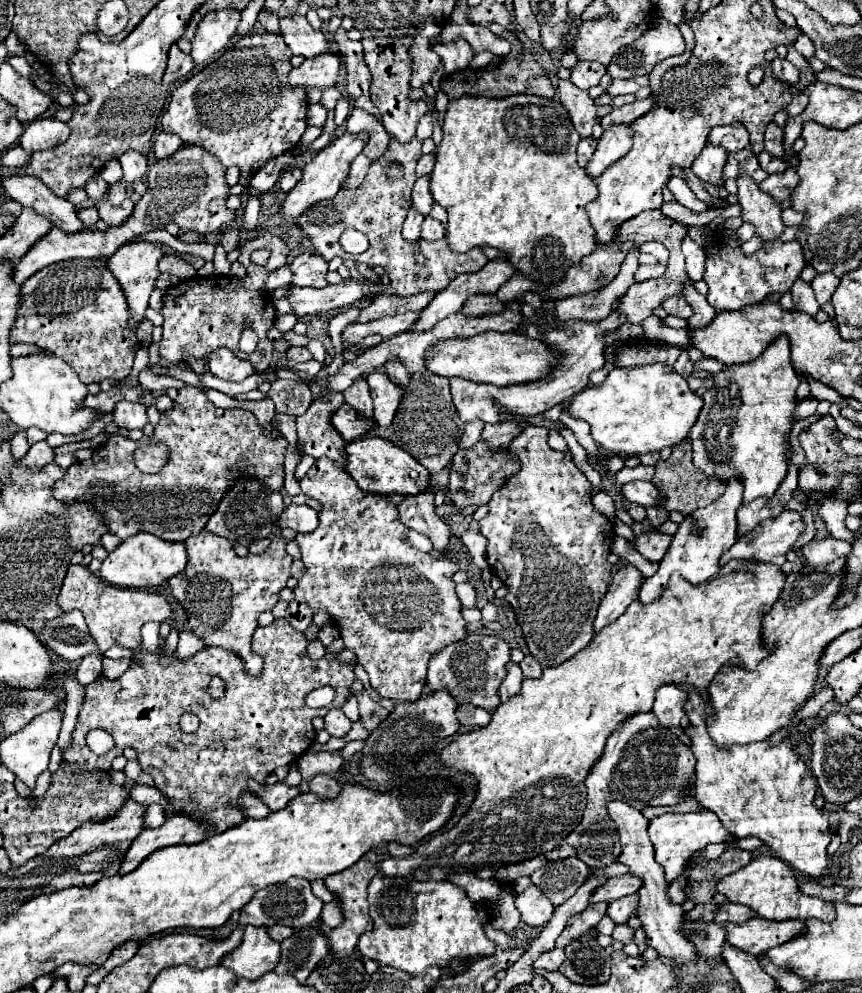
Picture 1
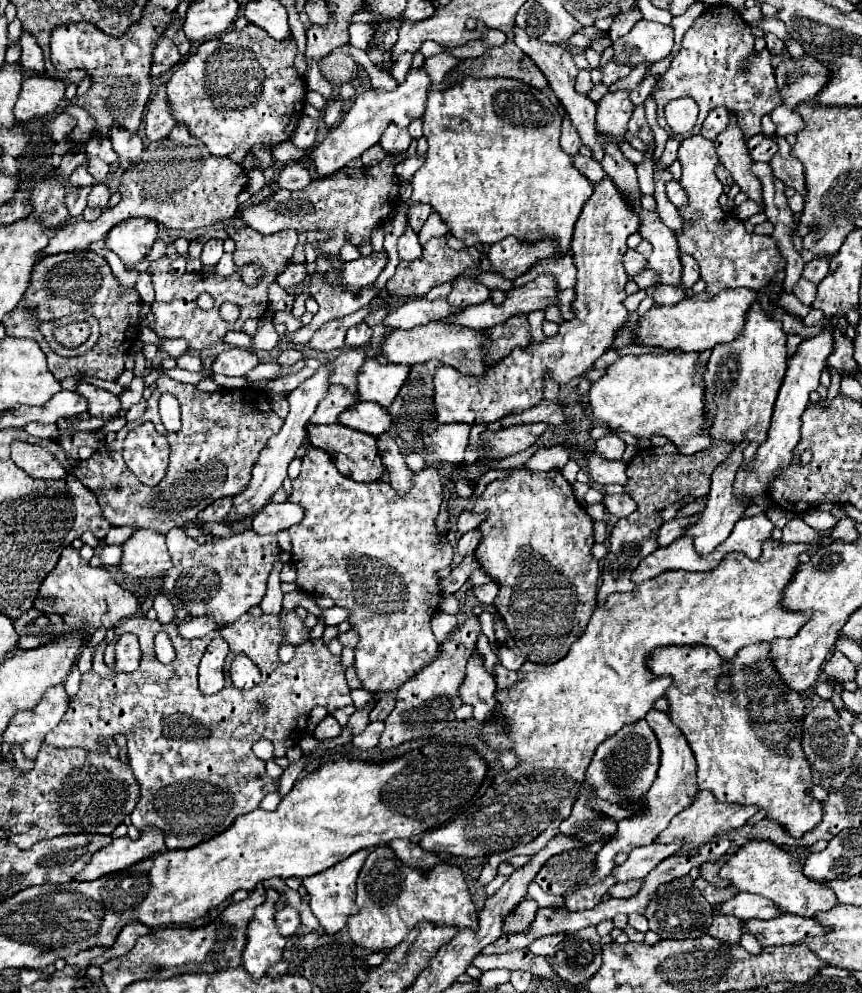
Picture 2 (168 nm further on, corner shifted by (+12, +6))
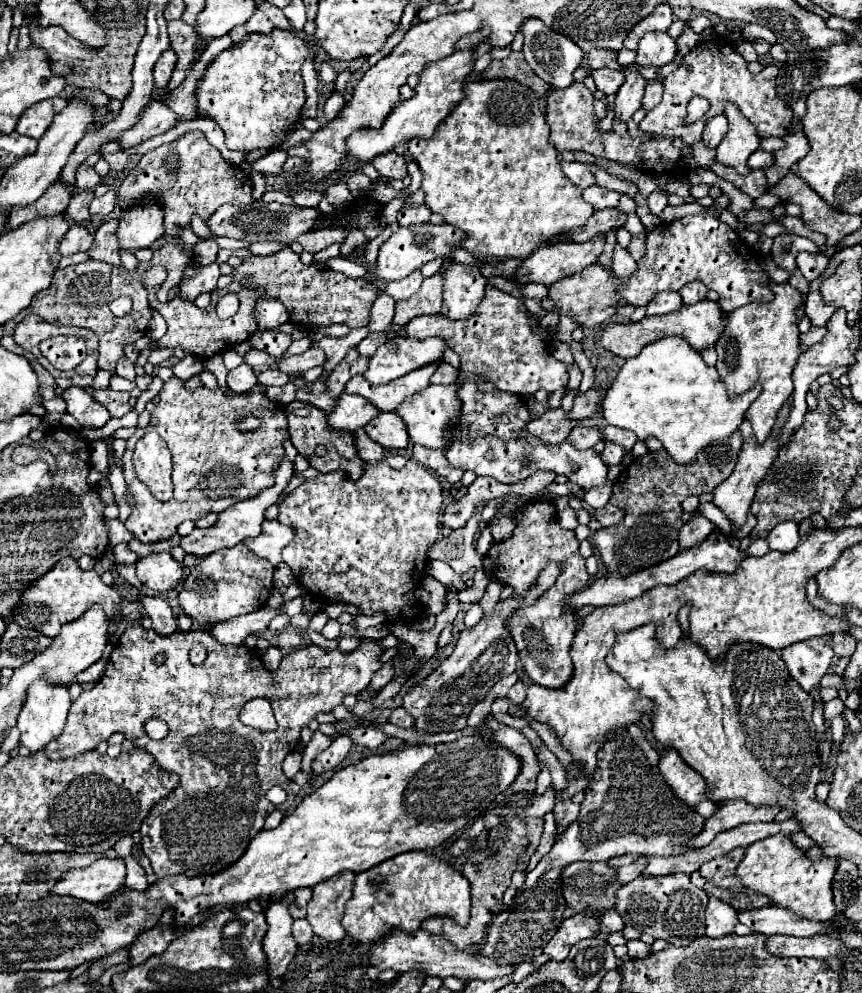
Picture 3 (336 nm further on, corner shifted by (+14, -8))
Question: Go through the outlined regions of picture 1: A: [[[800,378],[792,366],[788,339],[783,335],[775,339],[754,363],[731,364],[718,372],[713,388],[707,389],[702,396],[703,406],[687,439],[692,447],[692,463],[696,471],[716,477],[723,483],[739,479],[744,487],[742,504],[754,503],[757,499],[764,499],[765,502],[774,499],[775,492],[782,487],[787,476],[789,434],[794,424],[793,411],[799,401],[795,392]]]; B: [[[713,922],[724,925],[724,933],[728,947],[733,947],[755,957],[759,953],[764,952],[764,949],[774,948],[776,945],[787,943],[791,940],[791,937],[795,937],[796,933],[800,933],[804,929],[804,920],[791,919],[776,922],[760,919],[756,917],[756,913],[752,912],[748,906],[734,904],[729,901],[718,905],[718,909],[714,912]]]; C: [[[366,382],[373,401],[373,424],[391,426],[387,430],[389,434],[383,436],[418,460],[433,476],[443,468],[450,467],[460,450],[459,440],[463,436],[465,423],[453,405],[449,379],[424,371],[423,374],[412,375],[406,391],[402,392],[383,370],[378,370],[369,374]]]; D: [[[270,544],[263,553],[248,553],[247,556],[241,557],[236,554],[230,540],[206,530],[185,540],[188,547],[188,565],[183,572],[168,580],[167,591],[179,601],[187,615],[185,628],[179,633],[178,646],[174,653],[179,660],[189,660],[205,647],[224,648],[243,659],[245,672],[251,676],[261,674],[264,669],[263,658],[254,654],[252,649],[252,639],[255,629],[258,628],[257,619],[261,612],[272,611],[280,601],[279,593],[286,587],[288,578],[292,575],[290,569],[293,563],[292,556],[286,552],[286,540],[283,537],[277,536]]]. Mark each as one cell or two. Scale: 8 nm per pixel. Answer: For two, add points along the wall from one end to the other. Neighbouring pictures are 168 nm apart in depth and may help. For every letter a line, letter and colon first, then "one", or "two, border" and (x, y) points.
A: one
B: two, border (755, 917), (750, 917), (738, 923), (727, 921), (723, 924)
C: two, border (403, 392), (394, 412), (391, 425)
D: two, border (185, 628), (187, 627), (206, 646)

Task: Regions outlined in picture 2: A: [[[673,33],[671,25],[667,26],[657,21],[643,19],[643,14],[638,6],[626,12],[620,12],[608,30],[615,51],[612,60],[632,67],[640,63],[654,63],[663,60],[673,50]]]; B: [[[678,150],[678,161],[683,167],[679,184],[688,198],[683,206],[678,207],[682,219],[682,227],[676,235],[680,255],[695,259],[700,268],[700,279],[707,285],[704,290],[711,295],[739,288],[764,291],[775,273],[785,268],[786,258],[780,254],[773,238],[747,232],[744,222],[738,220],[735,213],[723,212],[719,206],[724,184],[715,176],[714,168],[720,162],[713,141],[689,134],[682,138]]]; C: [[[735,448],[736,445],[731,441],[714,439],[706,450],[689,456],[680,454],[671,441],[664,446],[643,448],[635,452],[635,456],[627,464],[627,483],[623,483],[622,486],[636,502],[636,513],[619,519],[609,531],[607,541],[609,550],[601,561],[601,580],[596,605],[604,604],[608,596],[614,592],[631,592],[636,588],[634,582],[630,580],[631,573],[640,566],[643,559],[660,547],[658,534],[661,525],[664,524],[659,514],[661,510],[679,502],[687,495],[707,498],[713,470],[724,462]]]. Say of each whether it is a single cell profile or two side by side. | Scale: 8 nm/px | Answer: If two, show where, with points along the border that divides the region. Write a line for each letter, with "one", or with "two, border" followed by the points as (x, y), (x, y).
A: two, border (642, 19), (627, 33), (612, 43)
B: one
C: one

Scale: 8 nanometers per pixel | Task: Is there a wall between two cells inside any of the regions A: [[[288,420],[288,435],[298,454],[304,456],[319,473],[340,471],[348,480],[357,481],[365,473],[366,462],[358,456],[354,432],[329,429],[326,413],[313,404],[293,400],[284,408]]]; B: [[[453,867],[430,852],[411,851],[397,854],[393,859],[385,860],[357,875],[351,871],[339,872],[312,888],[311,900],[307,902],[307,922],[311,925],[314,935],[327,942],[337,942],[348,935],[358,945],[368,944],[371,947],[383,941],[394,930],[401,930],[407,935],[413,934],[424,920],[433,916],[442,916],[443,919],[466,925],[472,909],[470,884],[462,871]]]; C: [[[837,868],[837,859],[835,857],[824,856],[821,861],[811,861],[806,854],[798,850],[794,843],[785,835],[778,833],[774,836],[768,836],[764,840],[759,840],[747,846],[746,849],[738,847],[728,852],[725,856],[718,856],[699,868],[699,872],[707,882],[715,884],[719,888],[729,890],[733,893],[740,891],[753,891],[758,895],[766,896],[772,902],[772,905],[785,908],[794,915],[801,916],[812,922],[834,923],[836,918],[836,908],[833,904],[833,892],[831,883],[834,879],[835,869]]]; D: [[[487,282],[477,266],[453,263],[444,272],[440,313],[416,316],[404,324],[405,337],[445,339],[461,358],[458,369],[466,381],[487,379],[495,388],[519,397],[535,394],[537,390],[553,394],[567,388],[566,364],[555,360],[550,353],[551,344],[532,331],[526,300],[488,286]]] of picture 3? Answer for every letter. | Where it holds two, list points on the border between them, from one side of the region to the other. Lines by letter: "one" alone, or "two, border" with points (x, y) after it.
A: one
B: two, border (355, 875), (352, 895), (346, 902), (344, 914), (341, 918), (341, 925), (346, 934)
C: two, border (745, 849), (743, 857), (734, 869), (734, 875), (741, 882), (745, 890)
D: two, border (487, 285), (484, 288), (482, 299), (477, 308), (468, 317), (451, 319), (440, 313)

